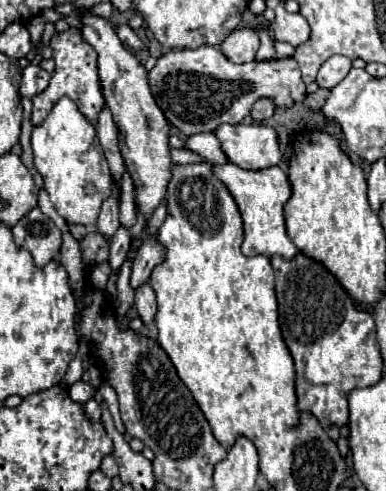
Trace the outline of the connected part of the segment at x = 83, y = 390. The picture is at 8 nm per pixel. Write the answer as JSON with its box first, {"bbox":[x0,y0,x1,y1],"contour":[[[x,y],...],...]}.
{"bbox":[69,380,95,404],"contour":[[[83,380],[75,382],[75,384],[69,388],[69,398],[71,398],[71,400],[77,400],[79,404],[89,402],[93,396],[95,396],[95,388],[93,388],[91,384],[83,382]]]}

